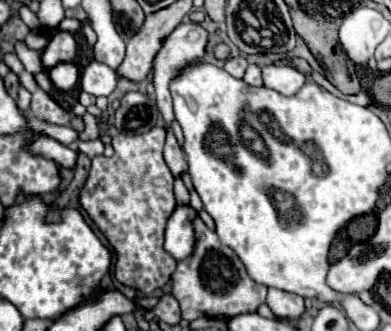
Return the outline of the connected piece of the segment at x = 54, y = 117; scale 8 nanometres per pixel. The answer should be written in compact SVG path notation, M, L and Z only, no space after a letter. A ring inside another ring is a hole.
M23 72L19 76L21 84L33 94L33 100L31 100L31 110L33 114L39 118L39 120L45 120L45 122L51 122L51 124L59 124L59 126L65 126L71 122L73 114L65 112L47 92L43 92L37 82L33 80L33 76L29 72Z

